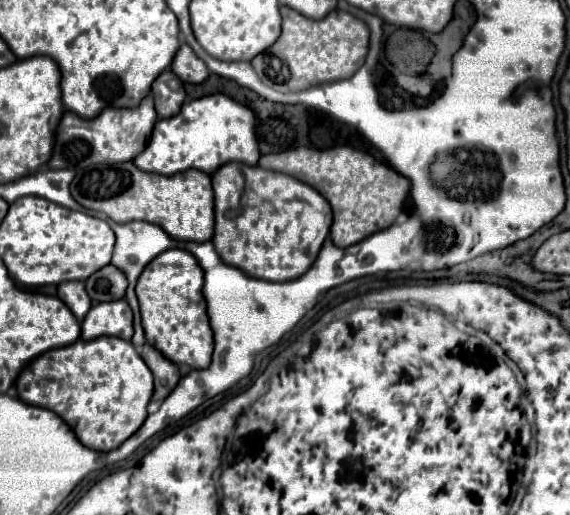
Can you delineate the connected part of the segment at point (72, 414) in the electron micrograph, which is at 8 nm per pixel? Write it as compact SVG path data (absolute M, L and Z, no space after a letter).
M100 336L96 340L78 340L70 346L40 354L20 372L16 390L20 400L56 412L76 432L84 446L98 452L110 452L144 424L148 416L146 406L152 398L152 372L130 342L114 336Z

